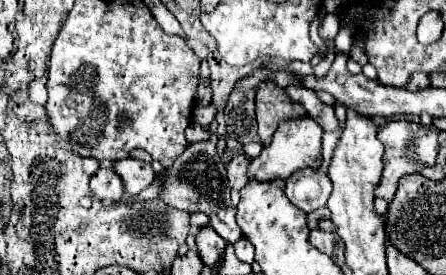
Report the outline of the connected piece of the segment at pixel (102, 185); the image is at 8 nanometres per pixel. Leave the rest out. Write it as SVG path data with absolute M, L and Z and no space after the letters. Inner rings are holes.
M102 164L100 170L90 178L90 190L104 202L118 202L124 196L122 180L118 180L118 174L110 168L110 164Z

